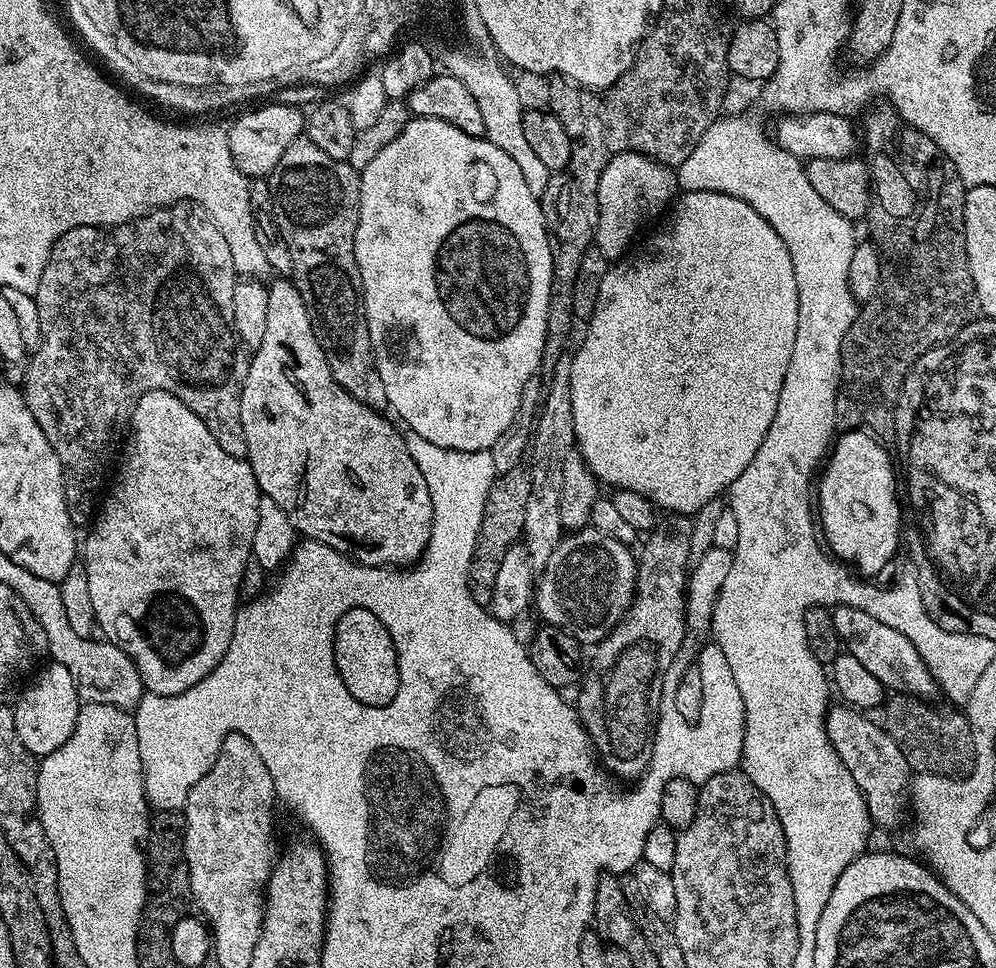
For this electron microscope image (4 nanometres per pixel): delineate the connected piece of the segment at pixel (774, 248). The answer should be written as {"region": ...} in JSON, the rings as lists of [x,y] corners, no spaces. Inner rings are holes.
{"region":[[[684,192],[671,205],[664,222],[665,224],[653,236],[645,235],[635,247],[625,252],[606,270],[606,278],[602,278],[602,290],[598,290],[598,302],[594,306],[594,314],[586,322],[585,328],[588,329],[584,332],[584,341],[581,342],[577,352],[571,353],[570,406],[574,406],[575,447],[601,485],[612,484],[613,489],[632,490],[645,496],[651,504],[656,505],[657,509],[663,510],[665,513],[691,517],[698,510],[702,510],[702,506],[706,506],[706,502],[723,497],[731,489],[738,474],[742,474],[742,470],[746,470],[746,466],[750,466],[754,454],[758,454],[758,446],[762,446],[762,438],[766,438],[766,430],[770,430],[770,422],[774,422],[774,413],[778,410],[778,394],[782,390],[782,382],[786,378],[786,366],[790,366],[790,354],[794,354],[794,338],[798,334],[798,282],[794,278],[794,262],[790,262],[790,250],[786,250],[786,242],[782,242],[782,238],[778,238],[778,234],[774,234],[774,226],[770,226],[770,222],[766,222],[766,218],[762,218],[762,214],[758,214],[758,210],[754,210],[754,206],[742,202],[742,198],[734,198],[725,192]]]}

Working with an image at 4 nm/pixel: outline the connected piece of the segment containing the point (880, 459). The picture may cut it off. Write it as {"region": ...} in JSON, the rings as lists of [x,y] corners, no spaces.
{"region":[[[847,430],[841,431],[827,453],[826,463],[819,473],[818,487],[814,492],[818,528],[827,551],[864,578],[876,578],[872,576],[878,575],[895,558],[896,551],[902,548],[902,496],[901,493],[900,496],[896,493],[899,491],[891,477],[893,470],[888,468],[889,449],[884,449],[880,444],[883,443],[872,433],[862,436],[851,435]]]}

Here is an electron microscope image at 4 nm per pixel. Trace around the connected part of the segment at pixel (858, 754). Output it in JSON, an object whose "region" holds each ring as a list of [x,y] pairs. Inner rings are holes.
{"region":[[[851,706],[839,707],[829,707],[824,722],[830,742],[838,758],[842,758],[846,770],[850,770],[850,778],[858,782],[858,790],[862,790],[873,825],[877,829],[896,828],[900,819],[906,816],[905,796],[910,788],[910,769],[906,758],[902,758],[898,742],[894,742],[894,738],[890,738],[890,734],[877,721],[875,724],[868,717],[871,715]]]}

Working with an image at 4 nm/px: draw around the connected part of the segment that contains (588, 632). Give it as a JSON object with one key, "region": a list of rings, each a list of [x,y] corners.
{"region":[[[591,526],[569,531],[561,536],[554,554],[550,554],[534,584],[534,608],[540,611],[545,625],[569,632],[582,646],[595,646],[623,621],[636,590],[637,557],[629,545],[606,538]]]}

